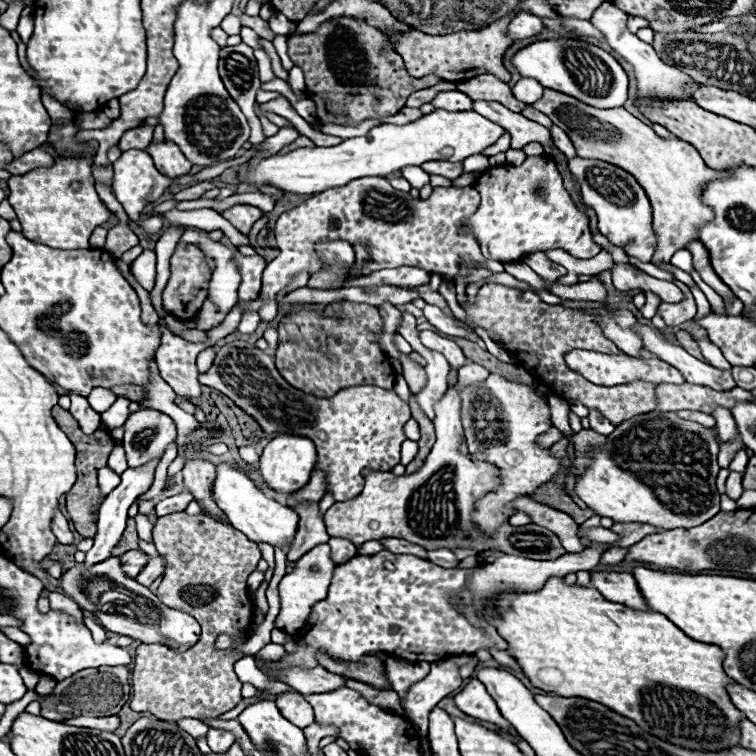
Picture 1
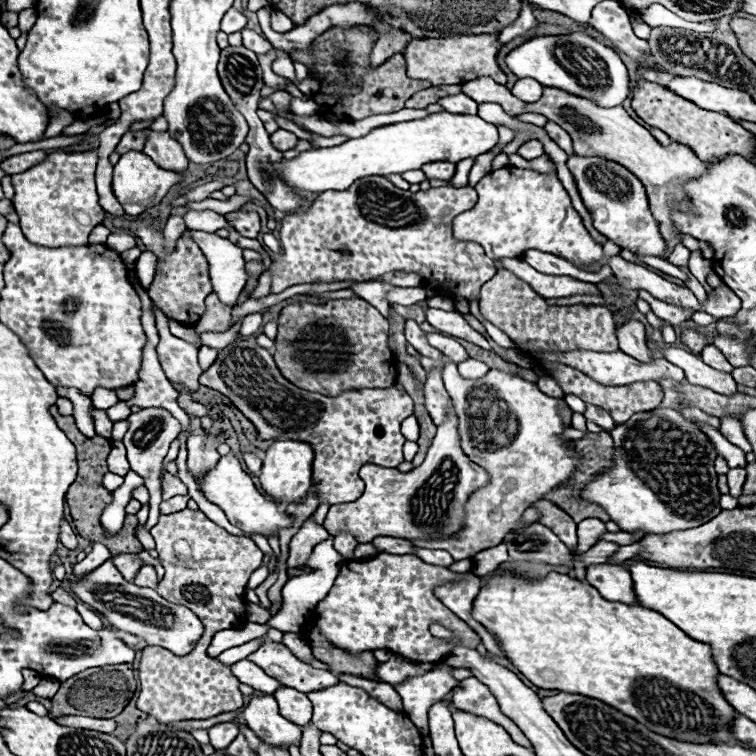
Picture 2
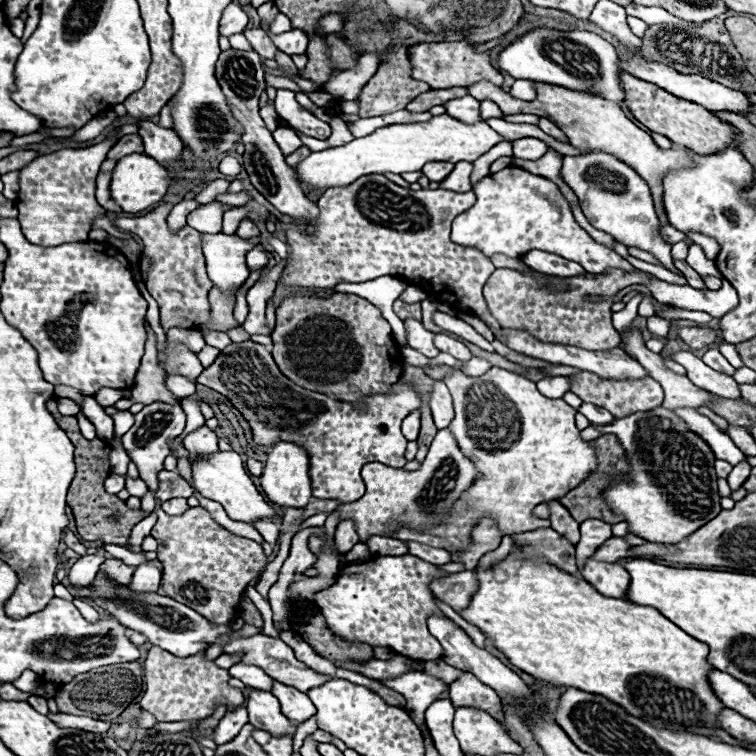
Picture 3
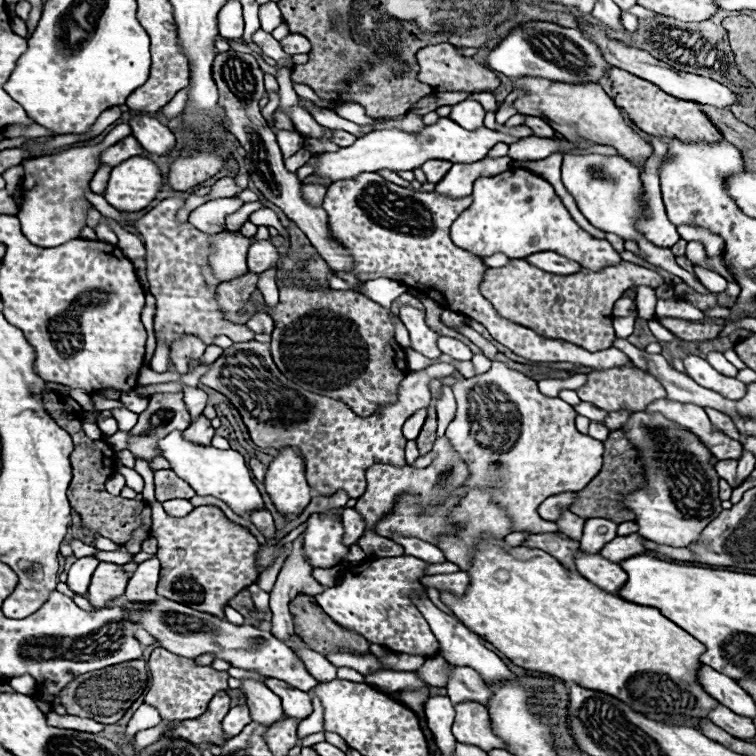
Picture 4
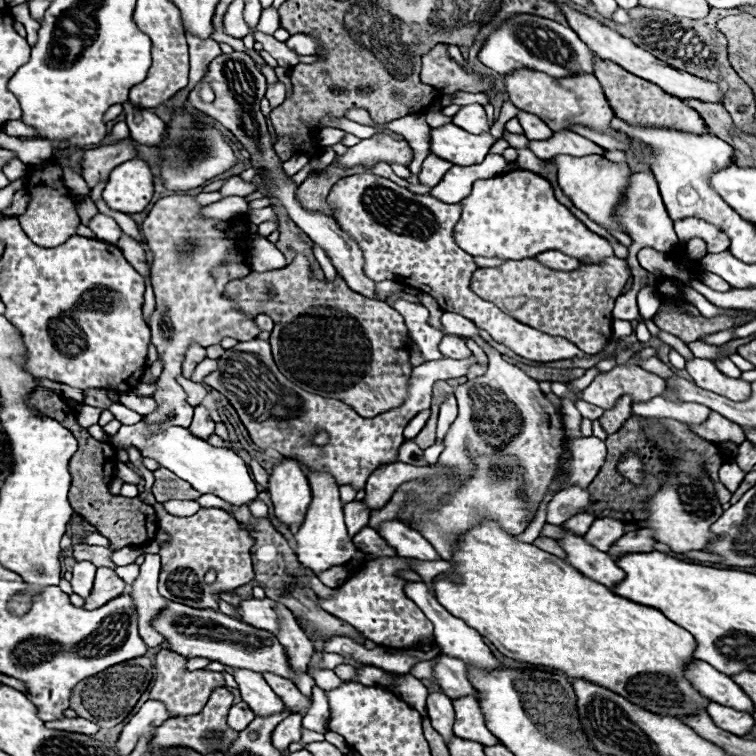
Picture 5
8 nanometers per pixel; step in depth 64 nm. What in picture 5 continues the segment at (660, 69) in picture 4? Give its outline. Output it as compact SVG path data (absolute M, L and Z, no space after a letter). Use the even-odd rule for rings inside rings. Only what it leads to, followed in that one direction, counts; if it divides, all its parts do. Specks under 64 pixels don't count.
M558 4L560 12L566 16L568 20L568 26L580 36L580 40L584 40L584 44L588 44L588 48L592 48L592 52L596 52L598 58L604 58L604 60L612 60L616 62L618 66L622 66L624 70L632 72L634 76L640 76L656 86L660 86L664 92L676 96L676 98L696 98L696 100L704 100L704 102L722 102L722 96L720 96L720 90L714 82L708 82L708 80L702 80L702 78L696 78L688 72L680 72L680 70L674 70L670 68L668 64L664 64L662 60L656 60L650 52L638 48L636 44L632 44L632 40L620 36L616 30L600 24L598 20L570 8L568 4Z

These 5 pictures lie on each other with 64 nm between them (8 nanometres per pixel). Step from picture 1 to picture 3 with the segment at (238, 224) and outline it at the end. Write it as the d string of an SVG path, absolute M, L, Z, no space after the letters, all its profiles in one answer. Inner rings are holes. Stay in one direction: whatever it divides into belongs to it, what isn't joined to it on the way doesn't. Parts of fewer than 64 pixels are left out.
M244 218L242 222L240 222L240 226L238 226L238 232L236 232L238 236L242 236L242 238L252 238L252 236L258 236L260 234L260 230L256 228L256 224L250 220L250 218Z

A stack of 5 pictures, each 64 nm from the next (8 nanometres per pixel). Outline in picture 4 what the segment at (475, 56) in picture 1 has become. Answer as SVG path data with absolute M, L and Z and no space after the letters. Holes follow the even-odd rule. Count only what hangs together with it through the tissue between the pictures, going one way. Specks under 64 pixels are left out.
M434 44L434 46L426 46L422 50L418 50L416 54L418 58L418 64L420 64L420 74L418 74L418 80L424 82L424 84L430 84L436 92L458 92L458 90L464 90L464 92L486 92L486 90L496 90L500 80L498 76L474 62L472 58L464 58L456 46L450 46L450 44Z

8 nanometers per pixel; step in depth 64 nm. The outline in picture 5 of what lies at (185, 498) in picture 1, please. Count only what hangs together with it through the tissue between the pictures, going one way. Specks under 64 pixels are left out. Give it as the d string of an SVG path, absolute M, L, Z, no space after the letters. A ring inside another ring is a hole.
M168 500L162 504L164 510L172 516L192 516L192 512L200 510L200 504L194 500Z

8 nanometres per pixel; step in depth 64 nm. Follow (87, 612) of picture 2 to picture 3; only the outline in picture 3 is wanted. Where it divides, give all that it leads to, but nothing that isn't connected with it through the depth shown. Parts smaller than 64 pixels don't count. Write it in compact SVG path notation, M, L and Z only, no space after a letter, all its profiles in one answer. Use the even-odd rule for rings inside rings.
M74 598L73 604L80 610L80 612L82 612L84 618L88 618L88 620L96 620L96 618L100 618L100 612L98 612L88 600L84 600L84 598Z

